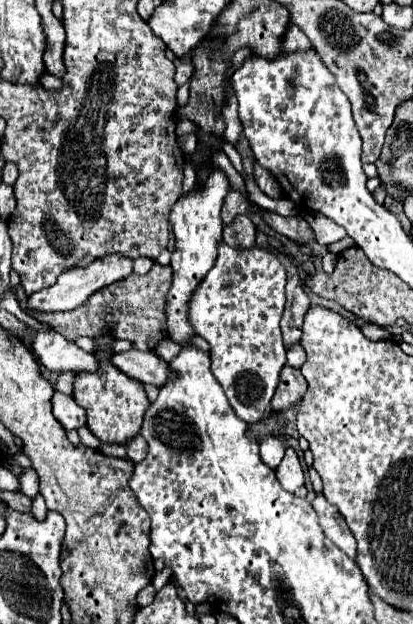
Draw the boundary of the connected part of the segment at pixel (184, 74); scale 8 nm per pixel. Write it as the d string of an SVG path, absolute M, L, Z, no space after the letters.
M178 58L174 60L174 64L176 64L176 76L174 76L174 80L176 80L178 86L182 86L182 84L186 84L186 82L192 78L194 66L188 64L188 62L182 62L182 60L178 60Z

